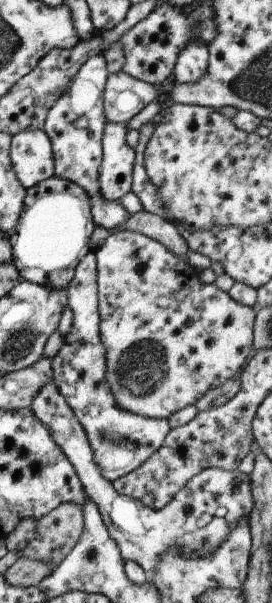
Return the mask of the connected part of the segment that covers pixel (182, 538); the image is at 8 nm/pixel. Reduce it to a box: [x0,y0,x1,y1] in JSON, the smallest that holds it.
[29,382,253,576]

